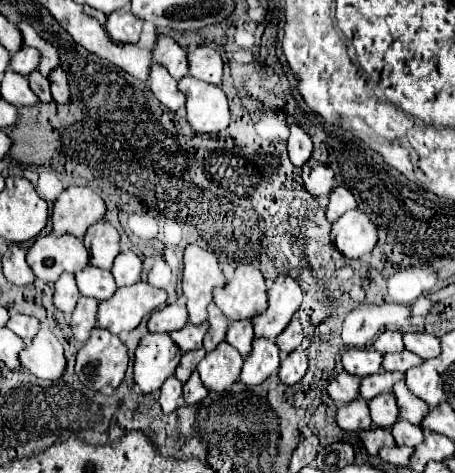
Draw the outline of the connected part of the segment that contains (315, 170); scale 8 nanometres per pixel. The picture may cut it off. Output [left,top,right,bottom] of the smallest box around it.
[302,159,334,197]

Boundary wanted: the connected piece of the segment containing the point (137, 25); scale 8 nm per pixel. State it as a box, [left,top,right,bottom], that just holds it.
[106,9,144,43]

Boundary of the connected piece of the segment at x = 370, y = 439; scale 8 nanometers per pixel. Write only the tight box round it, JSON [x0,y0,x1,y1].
[358,429,396,457]

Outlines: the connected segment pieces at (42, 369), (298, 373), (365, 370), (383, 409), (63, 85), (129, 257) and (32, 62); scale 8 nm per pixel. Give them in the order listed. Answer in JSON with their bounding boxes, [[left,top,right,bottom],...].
[[20,329,66,379],[280,351,308,385],[342,349,382,377],[370,393,398,427],[48,67,70,103],[112,251,142,287],[10,45,40,75]]

